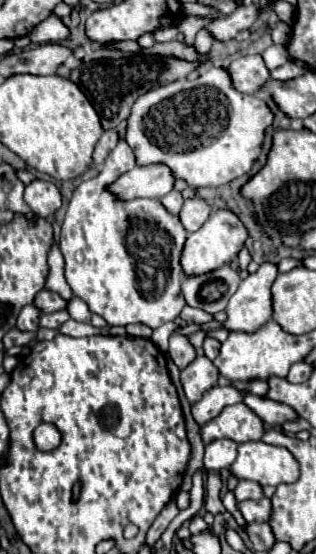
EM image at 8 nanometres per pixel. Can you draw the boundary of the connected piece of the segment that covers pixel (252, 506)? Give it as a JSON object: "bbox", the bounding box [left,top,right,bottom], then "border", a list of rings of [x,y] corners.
{"bbox":[238,497,272,523],"border":[[[268,497],[258,499],[258,501],[252,501],[252,499],[250,499],[250,501],[238,503],[238,509],[242,511],[242,515],[244,515],[244,519],[246,519],[248,523],[252,523],[252,521],[264,523],[264,521],[268,521],[270,515],[272,515],[272,501],[270,501]]]}

